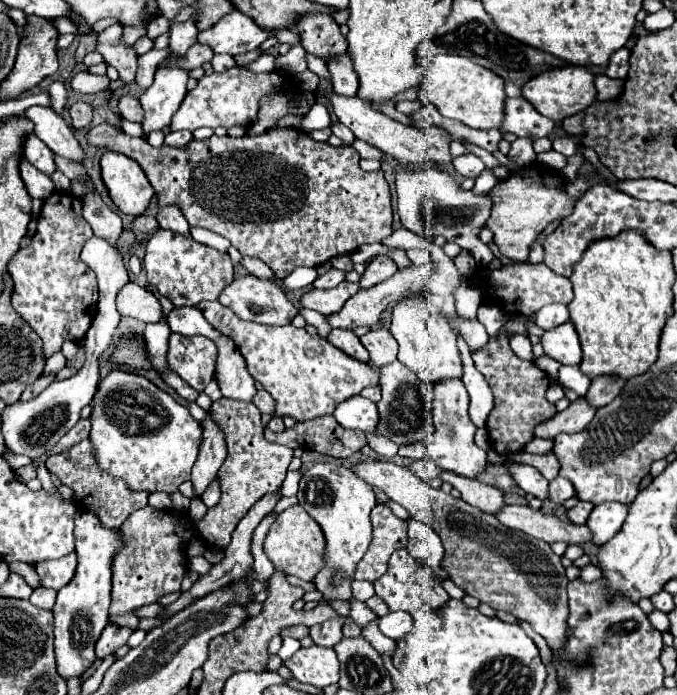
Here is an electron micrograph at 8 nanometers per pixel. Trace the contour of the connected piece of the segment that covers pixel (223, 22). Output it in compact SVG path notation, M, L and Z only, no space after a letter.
M230 11L210 29L200 31L198 43L212 47L214 53L240 55L260 47L268 37L270 33L258 27L248 15L240 11Z

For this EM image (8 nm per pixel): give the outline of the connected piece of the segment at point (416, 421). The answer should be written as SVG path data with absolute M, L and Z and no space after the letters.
M398 361L380 367L380 379L378 387L382 389L382 399L378 403L378 425L376 433L382 437L388 437L396 445L408 445L408 443L418 443L418 441L428 441L434 433L434 423L432 423L432 401L434 393L424 385L412 371L404 369Z

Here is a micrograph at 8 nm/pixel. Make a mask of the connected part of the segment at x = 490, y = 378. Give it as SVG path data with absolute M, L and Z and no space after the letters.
M524 317L506 321L504 327L498 331L498 335L490 337L490 341L482 349L472 353L476 369L486 377L486 381L494 393L494 409L488 415L486 431L490 435L490 447L502 455L522 451L522 447L532 439L532 429L540 421L546 421L548 417L554 417L554 413L556 413L556 407L552 403L548 403L544 397L546 389L550 385L548 375L535 363L519 359L508 343L510 335L526 333L524 321L526 321Z

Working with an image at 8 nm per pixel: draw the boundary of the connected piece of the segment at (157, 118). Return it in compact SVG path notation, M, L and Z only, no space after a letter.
M178 67L156 71L154 83L138 99L144 109L144 135L152 131L164 131L170 125L172 113L176 113L180 101L186 97L186 81L188 71L180 71Z

